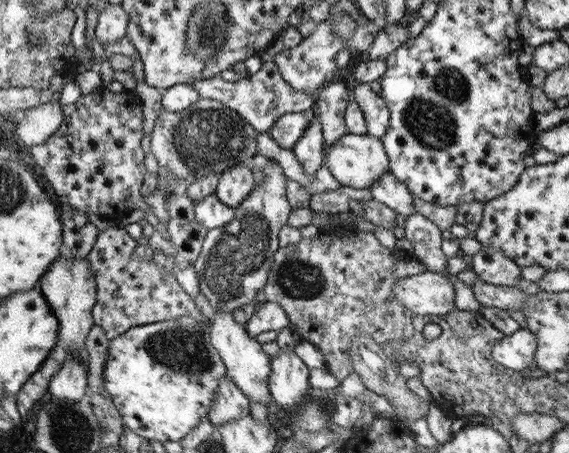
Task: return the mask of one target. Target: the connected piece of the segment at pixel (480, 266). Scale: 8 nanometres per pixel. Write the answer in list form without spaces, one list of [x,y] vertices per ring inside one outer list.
[[[482,246],[471,256],[470,269],[486,284],[512,286],[520,282],[521,267],[491,246]]]

